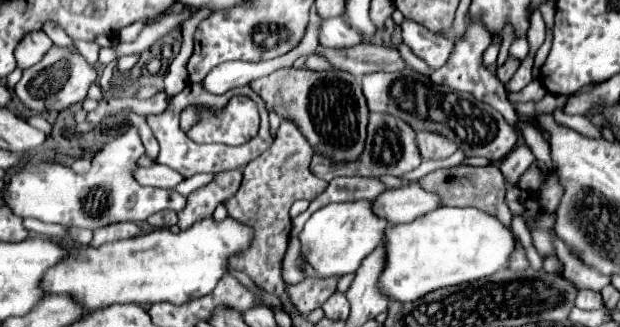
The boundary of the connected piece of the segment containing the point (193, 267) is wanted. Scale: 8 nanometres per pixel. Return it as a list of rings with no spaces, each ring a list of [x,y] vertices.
[[[207,217],[207,219],[199,219],[189,229],[179,233],[173,233],[169,229],[153,229],[151,233],[113,241],[101,247],[75,247],[75,251],[69,255],[67,261],[47,271],[43,279],[43,289],[47,293],[75,295],[75,299],[83,301],[83,305],[87,309],[91,307],[91,311],[103,309],[115,303],[151,305],[159,301],[171,301],[175,305],[181,305],[189,299],[209,295],[219,283],[219,279],[229,273],[231,257],[239,255],[241,251],[247,251],[247,247],[251,245],[251,239],[253,239],[251,227],[235,221],[233,217],[227,217],[223,221],[215,221],[213,217]]]

